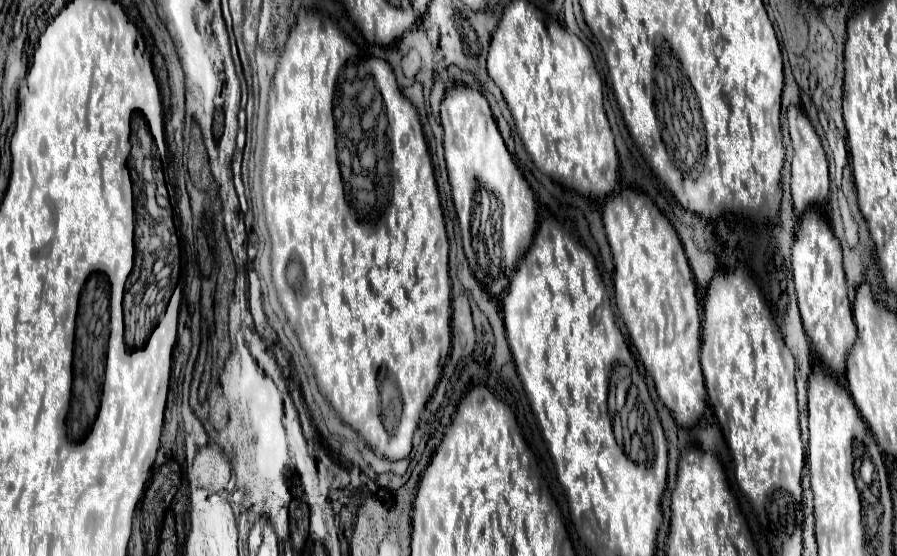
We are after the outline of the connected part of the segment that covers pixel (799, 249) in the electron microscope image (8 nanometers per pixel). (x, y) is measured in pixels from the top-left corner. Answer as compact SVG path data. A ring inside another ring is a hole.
M807 210L799 220L799 232L791 250L795 292L803 328L811 340L811 346L819 354L825 368L835 376L845 372L847 354L857 338L841 262L841 246L833 230L815 210Z

